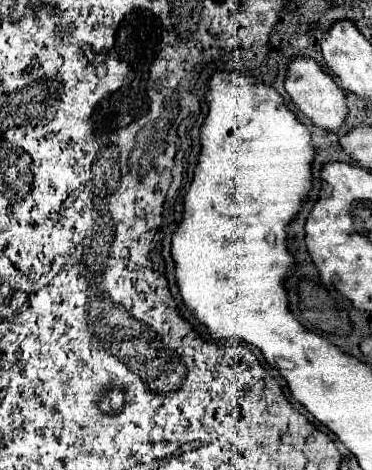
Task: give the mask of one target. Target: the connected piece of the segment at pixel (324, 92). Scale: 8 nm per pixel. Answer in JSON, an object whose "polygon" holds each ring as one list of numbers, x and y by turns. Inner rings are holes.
{"polygon":[[298,57,290,63,288,79,286,79,286,91,292,97,296,109,302,111,314,125,318,125,330,133,338,133,342,129,344,119,348,115,346,93,342,87,338,87,338,83,328,73,324,73,320,69,320,65,314,59]]}

